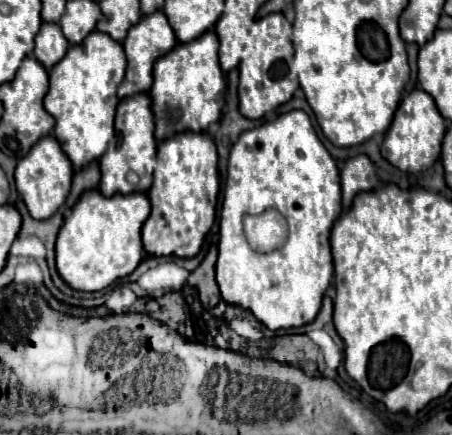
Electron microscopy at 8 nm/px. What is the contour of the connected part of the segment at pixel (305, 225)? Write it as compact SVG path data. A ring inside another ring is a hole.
M290 111L280 115L276 121L244 131L230 151L228 181L219 217L220 240L216 281L222 299L230 305L238 305L250 311L270 331L302 327L306 323L312 323L320 311L322 295L328 289L334 273L330 253L330 231L340 213L340 171L330 153L326 151L326 147L318 141L310 117L304 111ZM266 207L276 207L278 211L282 211L290 227L290 237L286 245L274 251L274 255L260 255L252 251L242 229L242 217L246 213L258 215L266 211Z

